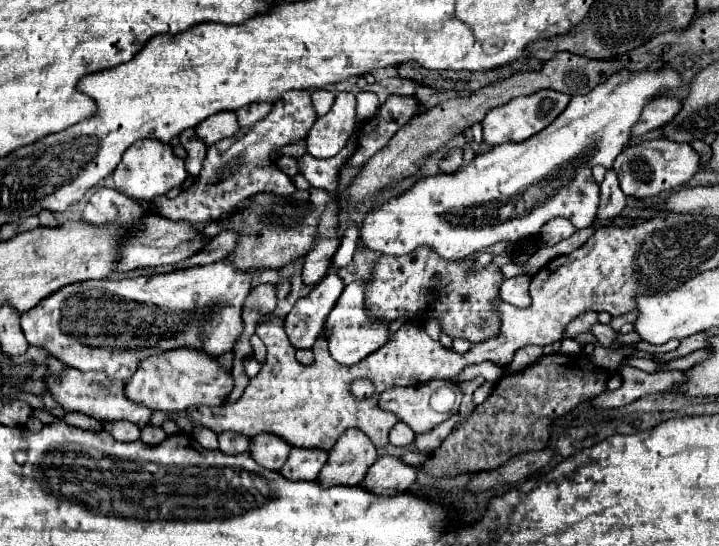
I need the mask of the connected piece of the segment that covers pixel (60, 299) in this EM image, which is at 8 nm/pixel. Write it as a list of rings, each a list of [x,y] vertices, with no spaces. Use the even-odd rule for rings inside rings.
[[[220,260],[208,266],[196,266],[186,270],[174,270],[154,276],[138,276],[126,280],[84,280],[60,288],[52,296],[44,298],[38,306],[20,316],[20,326],[26,340],[32,346],[48,350],[62,364],[78,368],[82,372],[98,370],[110,378],[128,382],[136,372],[142,358],[162,354],[180,346],[202,348],[210,356],[230,352],[244,330],[242,302],[250,292],[252,272],[234,268],[230,262]]]

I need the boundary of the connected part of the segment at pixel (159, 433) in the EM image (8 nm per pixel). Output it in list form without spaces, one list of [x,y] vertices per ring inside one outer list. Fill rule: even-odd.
[[[156,426],[144,428],[142,436],[140,436],[140,440],[144,440],[146,444],[160,444],[164,438],[166,438],[166,432],[162,428],[156,428]]]

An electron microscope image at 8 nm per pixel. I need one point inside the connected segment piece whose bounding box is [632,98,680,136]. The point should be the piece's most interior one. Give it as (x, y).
(658, 112)

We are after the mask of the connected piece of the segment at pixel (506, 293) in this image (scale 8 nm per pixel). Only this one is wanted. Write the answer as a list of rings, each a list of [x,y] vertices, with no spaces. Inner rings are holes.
[[[516,276],[516,278],[508,278],[502,282],[500,286],[500,298],[512,306],[530,306],[530,294],[528,294],[528,284],[530,278],[528,276]]]

